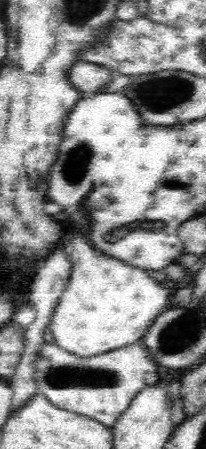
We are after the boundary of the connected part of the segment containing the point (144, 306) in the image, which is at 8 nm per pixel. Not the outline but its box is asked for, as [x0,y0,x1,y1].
[49,210,175,358]

